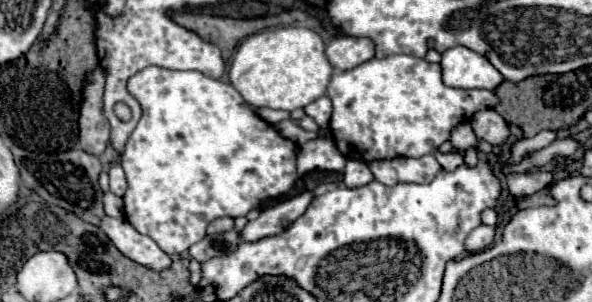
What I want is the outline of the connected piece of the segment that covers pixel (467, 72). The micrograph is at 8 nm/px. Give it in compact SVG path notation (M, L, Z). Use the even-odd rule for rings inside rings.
M452 47L444 51L440 65L442 81L448 87L494 91L504 81L484 55L478 55L468 47Z

